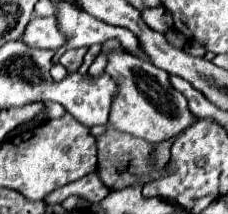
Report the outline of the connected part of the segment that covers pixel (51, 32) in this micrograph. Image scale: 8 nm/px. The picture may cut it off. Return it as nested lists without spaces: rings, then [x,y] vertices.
[[[34,17],[28,23],[22,41],[26,41],[30,47],[56,51],[66,43],[66,35],[60,31],[56,17]]]

